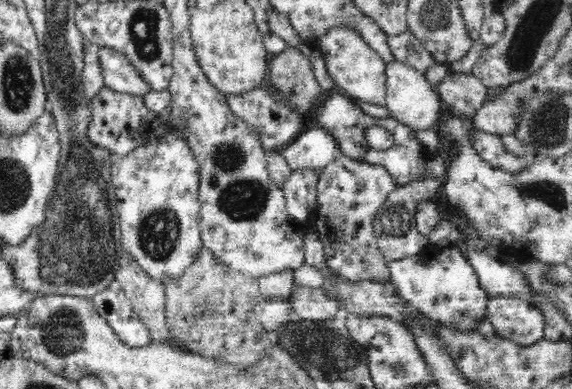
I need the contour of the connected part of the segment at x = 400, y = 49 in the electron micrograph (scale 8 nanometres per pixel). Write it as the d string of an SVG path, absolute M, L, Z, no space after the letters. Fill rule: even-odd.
M408 29L400 35L387 35L390 51L397 62L425 73L425 69L436 64L433 55L422 45L422 42Z

